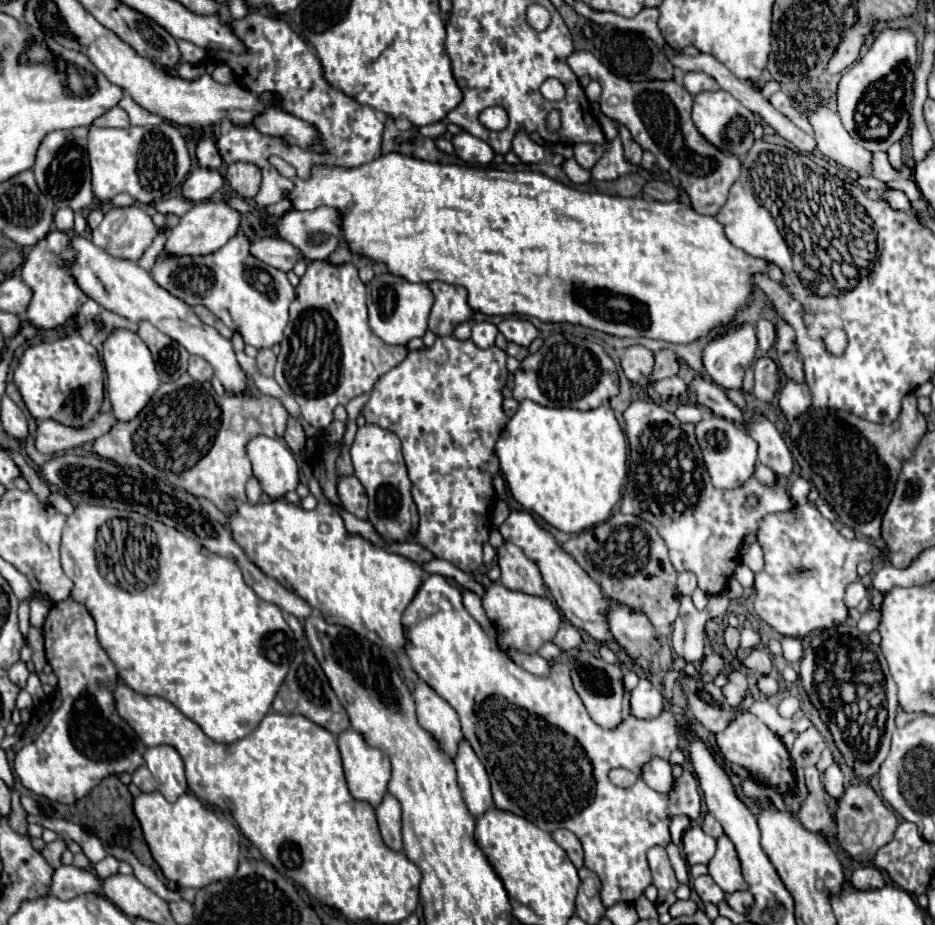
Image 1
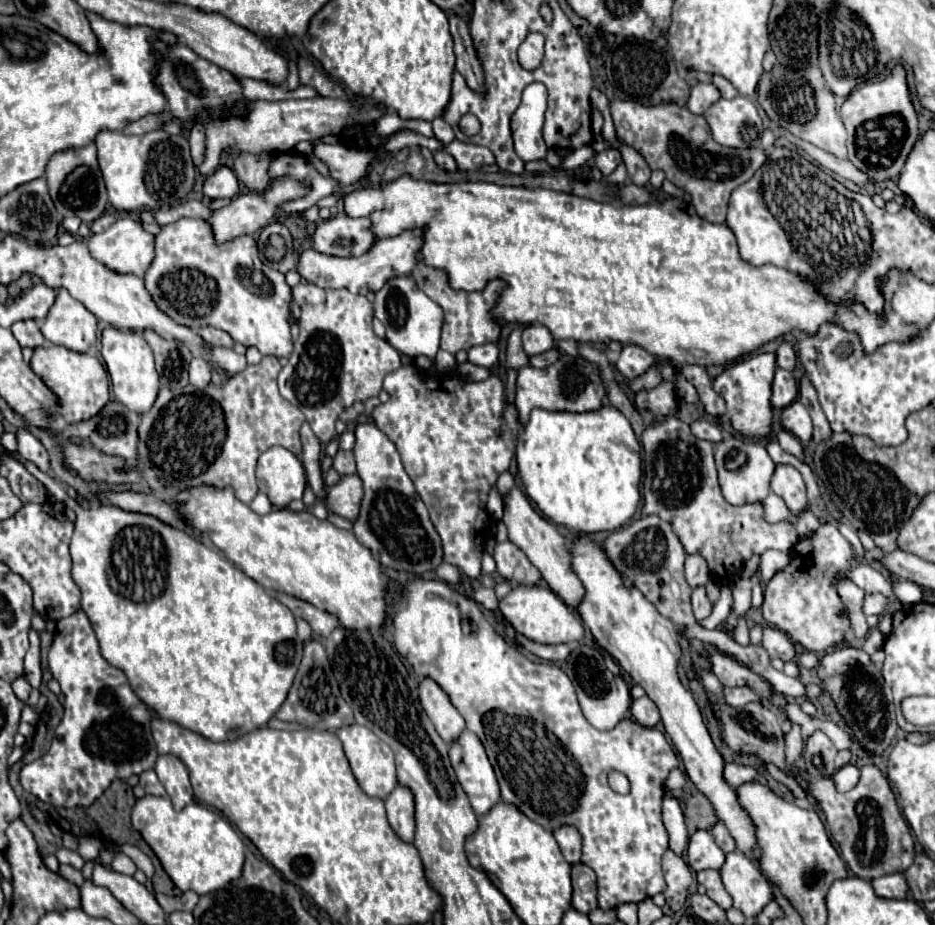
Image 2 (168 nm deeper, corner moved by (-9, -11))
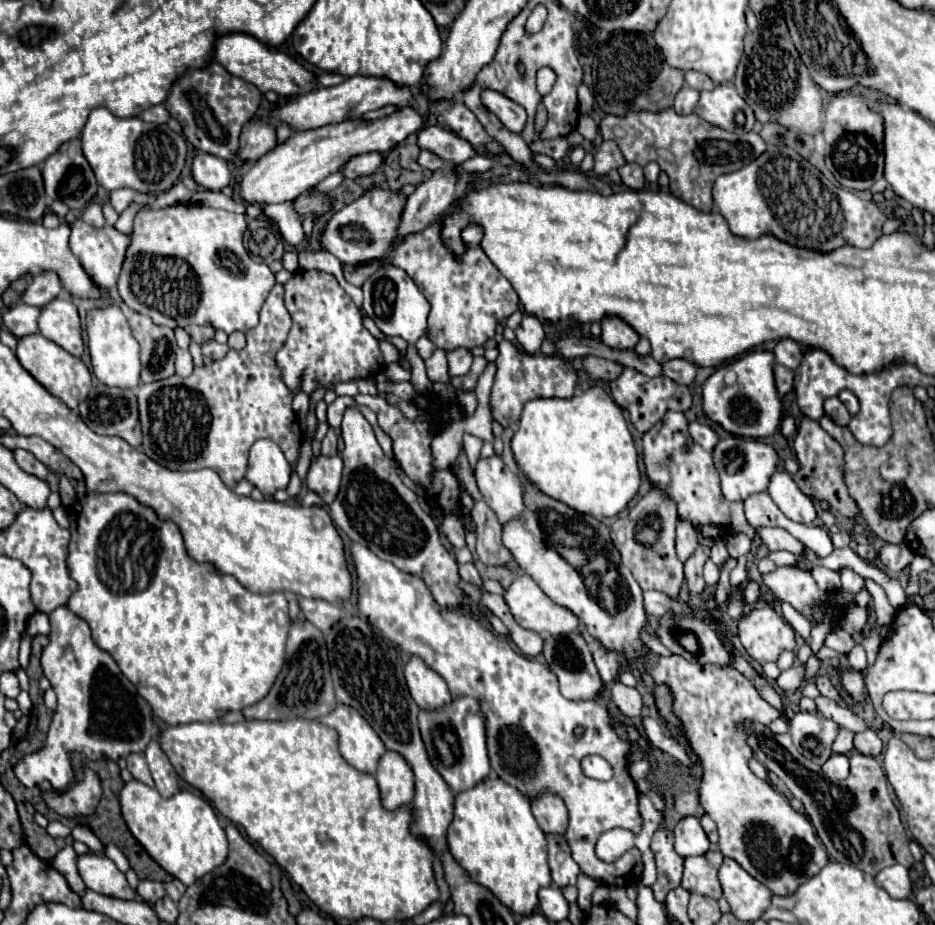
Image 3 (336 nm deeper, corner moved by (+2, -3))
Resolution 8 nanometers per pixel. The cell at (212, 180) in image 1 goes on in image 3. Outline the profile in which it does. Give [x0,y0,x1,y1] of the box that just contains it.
[192,153,230,191]

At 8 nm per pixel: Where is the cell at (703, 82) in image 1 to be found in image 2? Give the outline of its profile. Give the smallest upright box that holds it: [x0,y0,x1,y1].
[687,83,721,115]

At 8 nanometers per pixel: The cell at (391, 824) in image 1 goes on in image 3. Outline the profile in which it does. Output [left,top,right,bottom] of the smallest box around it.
[376,751,414,809]

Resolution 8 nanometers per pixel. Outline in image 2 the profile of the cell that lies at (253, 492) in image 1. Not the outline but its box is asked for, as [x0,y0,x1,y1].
[249,493,273,515]

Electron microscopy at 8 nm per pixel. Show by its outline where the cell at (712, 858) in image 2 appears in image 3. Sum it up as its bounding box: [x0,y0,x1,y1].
[674,817,710,857]

